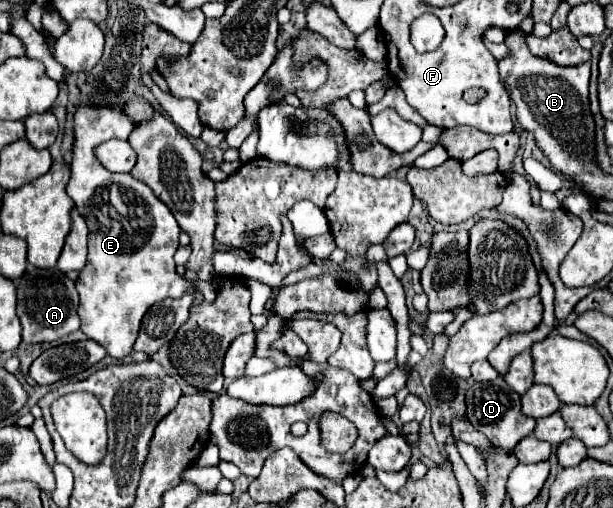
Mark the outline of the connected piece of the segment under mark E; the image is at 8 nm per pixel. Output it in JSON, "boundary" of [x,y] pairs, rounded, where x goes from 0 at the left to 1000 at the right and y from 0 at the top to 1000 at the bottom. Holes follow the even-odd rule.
{"boundary":[[[129,203],[129,211],[122,215],[119,226],[119,262],[122,262],[122,278],[119,278],[119,317],[116,317],[116,356],[109,364],[109,384],[122,396],[129,423],[139,431],[142,447],[145,447],[145,506],[142,506],[142,522],[129,541],[126,553],[126,573],[132,581],[129,593],[129,624],[132,624],[132,652],[158,671],[165,683],[171,683],[175,699],[188,703],[188,707],[201,707],[204,699],[210,699],[217,691],[217,675],[223,667],[227,656],[227,640],[233,620],[240,616],[240,608],[256,596],[266,593],[272,585],[295,585],[310,565],[318,565],[326,575],[333,591],[347,594],[352,587],[352,571],[347,569],[344,555],[334,553],[307,553],[295,545],[285,533],[285,518],[282,518],[282,502],[292,486],[292,459],[295,447],[285,435],[279,411],[254,388],[246,370],[228,354],[220,352],[212,341],[184,341],[176,337],[162,321],[162,313],[155,309],[155,289],[191,270],[191,274],[207,274],[217,258],[217,238],[207,230],[207,222],[201,215],[194,215],[194,207],[145,207],[145,203]],[[181,364],[194,364],[197,384],[214,384],[220,380],[223,396],[214,388],[204,388],[204,404],[207,411],[214,404],[227,404],[217,423],[197,427],[188,407],[181,407],[178,400],[178,376]]]}

